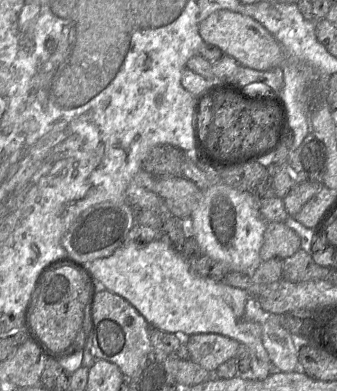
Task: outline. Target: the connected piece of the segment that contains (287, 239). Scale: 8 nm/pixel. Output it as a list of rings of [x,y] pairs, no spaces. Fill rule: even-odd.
[[[284,222],[267,223],[259,253],[262,261],[268,261],[273,258],[284,260],[293,256],[299,249],[299,236]]]

